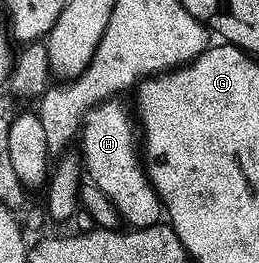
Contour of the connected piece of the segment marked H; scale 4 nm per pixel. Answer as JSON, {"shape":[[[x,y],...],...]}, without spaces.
{"shape":[[[108,101],[88,112],[86,122],[81,130],[81,142],[83,141],[81,159],[85,164],[86,174],[89,176],[89,179],[96,183],[92,184],[97,188],[99,194],[107,197],[109,201],[113,201],[113,205],[119,210],[120,216],[126,222],[128,219],[132,228],[154,227],[161,219],[161,200],[158,193],[155,192],[155,187],[150,179],[147,178],[147,172],[144,164],[141,162],[141,151],[137,146],[136,124],[133,122],[132,116],[131,119],[127,116],[126,109],[117,102],[119,101]]]}

